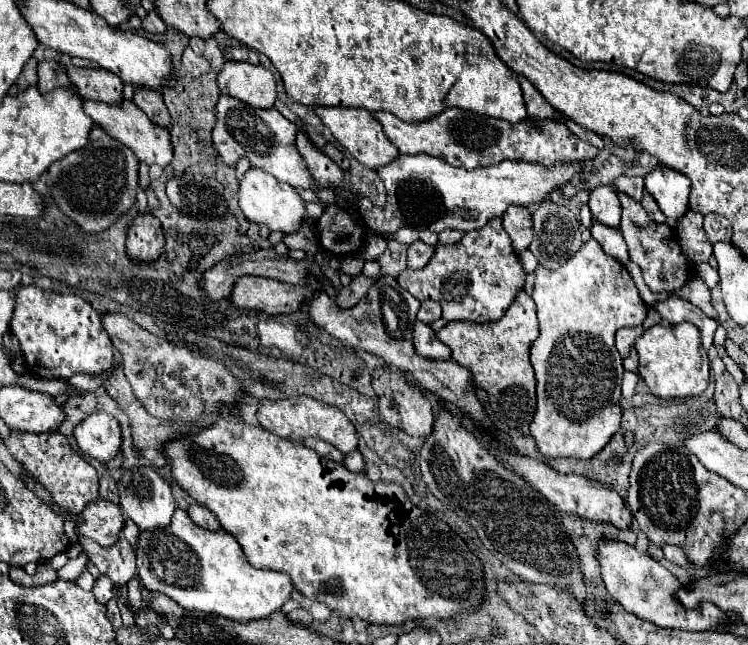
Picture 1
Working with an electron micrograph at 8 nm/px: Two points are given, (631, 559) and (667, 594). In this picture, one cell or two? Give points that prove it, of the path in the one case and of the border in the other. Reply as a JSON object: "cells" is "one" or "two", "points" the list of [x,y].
{"cells":"one","points":[[642,586]]}

